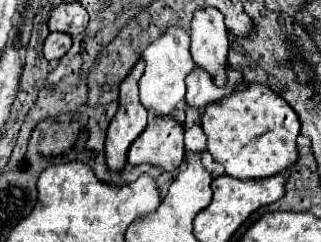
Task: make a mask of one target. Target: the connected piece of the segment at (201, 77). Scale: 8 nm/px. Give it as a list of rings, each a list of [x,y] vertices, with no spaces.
[[[195,67],[189,75],[187,75],[187,95],[185,95],[185,103],[193,109],[205,109],[209,103],[217,103],[221,97],[227,97],[241,81],[239,71],[229,67],[229,87],[215,87],[211,75],[207,71],[201,71],[199,67]]]

